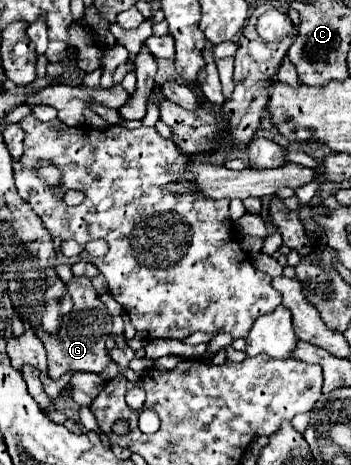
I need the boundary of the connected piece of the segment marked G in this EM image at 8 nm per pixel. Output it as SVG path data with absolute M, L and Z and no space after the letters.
M72 278L68 284L68 294L74 300L74 308L70 314L62 318L62 326L56 336L44 332L42 328L36 328L38 338L46 346L48 352L48 374L50 378L58 380L66 372L94 372L100 374L108 362L110 354L104 348L106 338L112 330L112 316L108 314L106 306L96 298L96 290L92 288L92 282L88 278Z

